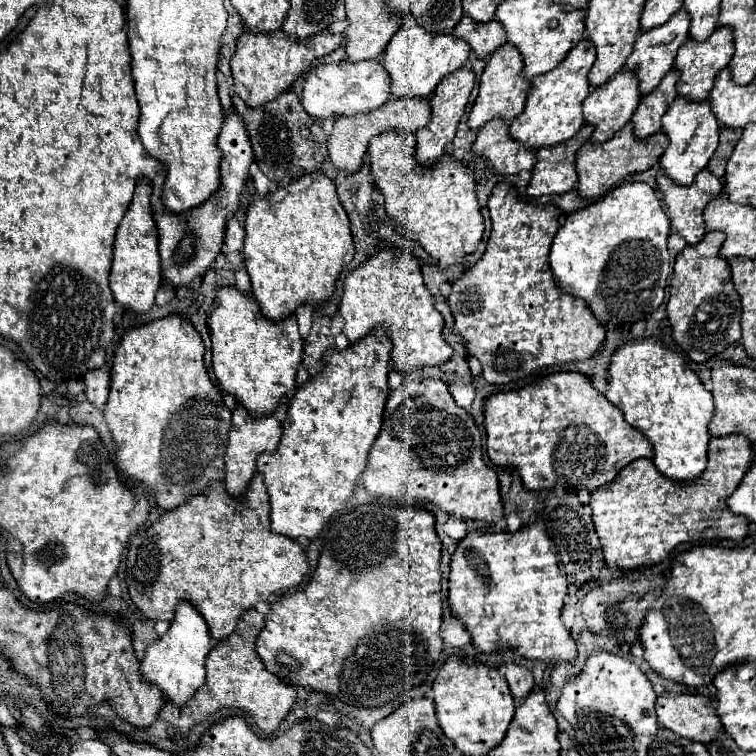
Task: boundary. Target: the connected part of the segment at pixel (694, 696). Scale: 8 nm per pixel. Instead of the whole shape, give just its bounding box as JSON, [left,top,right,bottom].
[657,693,721,743]

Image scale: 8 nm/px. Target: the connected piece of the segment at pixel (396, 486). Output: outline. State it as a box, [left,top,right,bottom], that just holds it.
[361,379,503,523]

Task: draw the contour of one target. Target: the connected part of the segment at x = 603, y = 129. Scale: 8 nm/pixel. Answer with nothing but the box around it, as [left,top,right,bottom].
[583,69,641,143]

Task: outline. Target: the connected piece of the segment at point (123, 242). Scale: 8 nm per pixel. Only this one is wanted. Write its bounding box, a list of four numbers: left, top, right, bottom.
[111,179,161,311]

